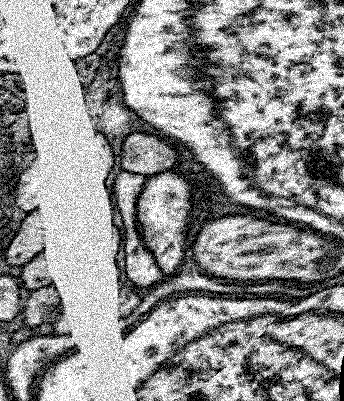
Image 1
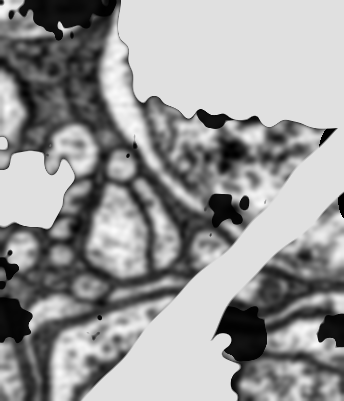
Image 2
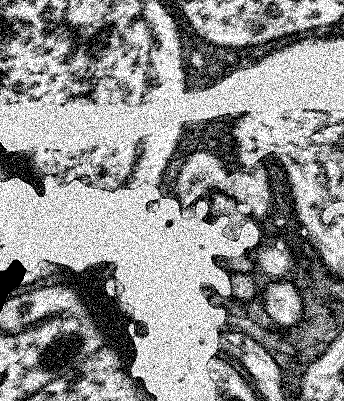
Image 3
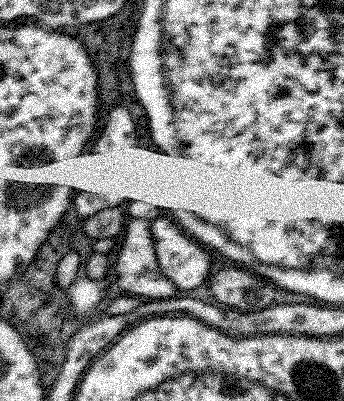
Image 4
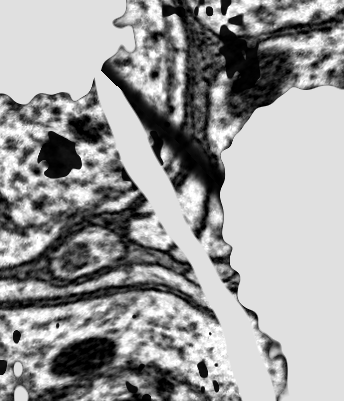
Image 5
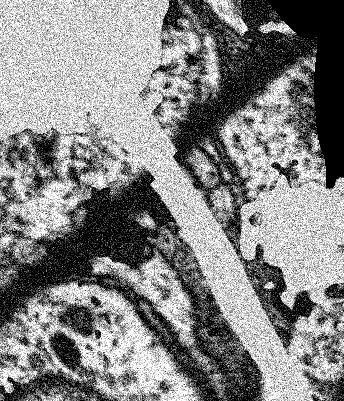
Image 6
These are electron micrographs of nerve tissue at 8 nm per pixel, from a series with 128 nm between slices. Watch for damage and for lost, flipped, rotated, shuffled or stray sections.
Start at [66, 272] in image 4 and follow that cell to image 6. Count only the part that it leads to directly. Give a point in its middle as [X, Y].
[223, 208]

